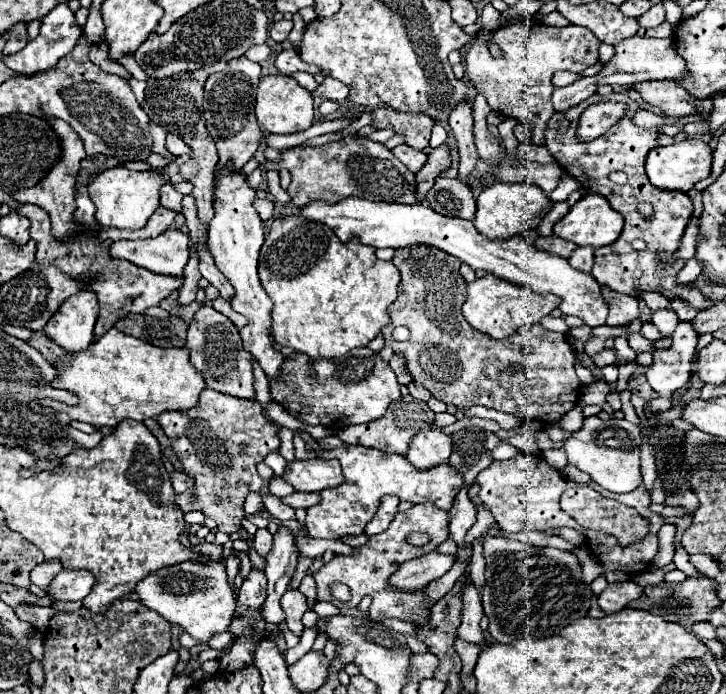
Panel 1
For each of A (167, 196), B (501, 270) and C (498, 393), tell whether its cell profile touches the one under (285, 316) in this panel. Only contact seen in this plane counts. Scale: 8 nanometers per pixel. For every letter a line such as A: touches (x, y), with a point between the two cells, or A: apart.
A: apart
B: touches (335, 233)
C: touches (395, 298)

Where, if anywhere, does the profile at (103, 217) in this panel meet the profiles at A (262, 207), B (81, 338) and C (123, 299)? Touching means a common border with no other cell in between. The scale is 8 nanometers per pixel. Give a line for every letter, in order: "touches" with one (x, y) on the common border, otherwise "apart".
A: apart
B: apart
C: touches (94, 211)

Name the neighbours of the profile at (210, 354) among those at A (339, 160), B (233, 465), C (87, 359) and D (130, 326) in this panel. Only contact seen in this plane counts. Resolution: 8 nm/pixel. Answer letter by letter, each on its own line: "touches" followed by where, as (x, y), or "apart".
A: apart
B: touches (229, 394)
C: touches (195, 367)
D: touches (186, 335)

